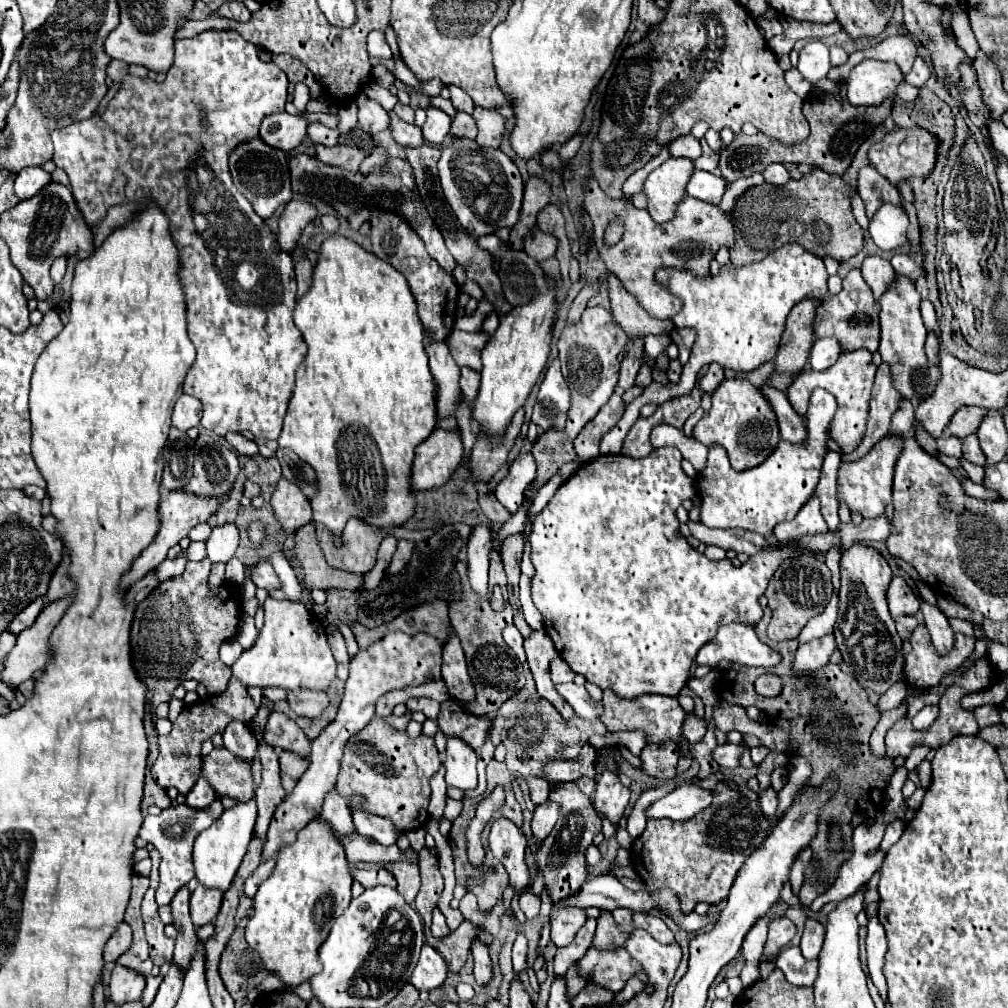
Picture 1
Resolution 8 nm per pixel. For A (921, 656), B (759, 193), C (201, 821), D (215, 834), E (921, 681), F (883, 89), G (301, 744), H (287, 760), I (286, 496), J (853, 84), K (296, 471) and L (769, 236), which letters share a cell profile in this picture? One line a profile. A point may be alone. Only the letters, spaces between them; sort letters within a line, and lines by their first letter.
A E
B L
C
D
F J
G
H
I
K

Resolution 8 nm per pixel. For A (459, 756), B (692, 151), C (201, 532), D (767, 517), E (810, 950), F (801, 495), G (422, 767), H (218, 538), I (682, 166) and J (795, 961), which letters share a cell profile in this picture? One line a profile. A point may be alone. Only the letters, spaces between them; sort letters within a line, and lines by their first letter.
A
B
C
D F
E
G
H
I
J

